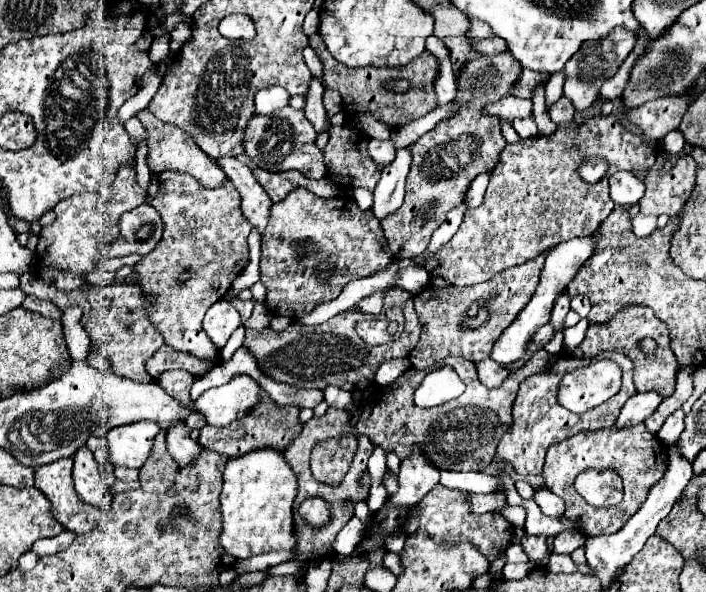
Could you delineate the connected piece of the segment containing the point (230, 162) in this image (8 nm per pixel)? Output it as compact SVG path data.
M220 158L220 160L216 160L216 164L220 164L220 168L226 172L226 176L232 176L230 180L242 196L242 214L248 220L248 224L252 228L256 228L262 236L266 230L266 224L268 224L268 210L272 206L268 194L258 184L252 170L248 166L244 166L240 160Z

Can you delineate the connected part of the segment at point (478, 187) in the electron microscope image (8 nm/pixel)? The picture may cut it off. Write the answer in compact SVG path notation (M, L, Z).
M480 174L480 176L472 182L472 188L470 188L470 192L468 192L468 208L478 206L478 204L474 204L474 198L482 198L482 196L484 196L488 178L490 178L490 174Z

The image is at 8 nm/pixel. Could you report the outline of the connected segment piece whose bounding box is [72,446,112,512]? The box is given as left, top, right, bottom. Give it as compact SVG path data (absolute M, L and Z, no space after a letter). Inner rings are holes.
M84 446L74 456L74 488L82 502L96 506L98 510L106 512L112 506L112 494L108 486L102 482L98 464L94 460L94 454Z

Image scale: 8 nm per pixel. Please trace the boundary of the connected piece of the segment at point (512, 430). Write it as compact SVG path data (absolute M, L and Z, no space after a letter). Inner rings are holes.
M604 352L604 354L598 354L598 358L612 358L614 362L618 362L622 366L622 388L620 388L620 394L618 396L612 396L608 402L600 404L598 408L586 412L586 414L572 414L568 412L566 408L562 408L556 400L556 392L558 392L558 384L562 380L564 374L580 368L580 366L586 366L590 364L590 360L580 360L580 358L558 358L552 368L548 368L546 372L540 372L540 374L534 374L532 378L526 378L522 384L520 384L520 392L516 396L516 402L514 402L514 412L512 412L512 426L508 428L508 434L504 434L504 438L500 440L498 444L498 456L512 464L514 472L520 474L520 476L540 476L542 474L542 468L544 468L544 458L546 458L546 452L552 444L556 442L562 442L578 432L584 432L584 430L602 430L602 428L612 428L616 424L616 414L620 414L620 408L624 406L624 402L636 394L636 388L634 388L634 382L632 382L632 362L620 354L620 352Z

